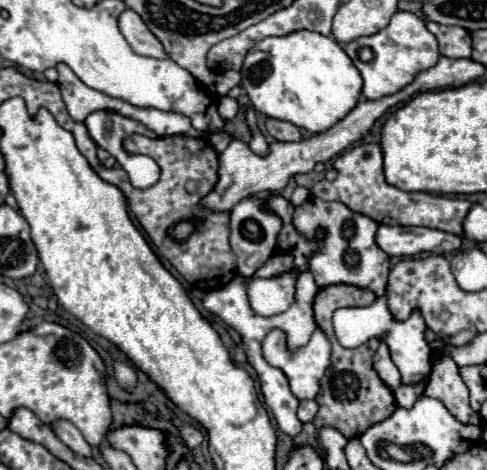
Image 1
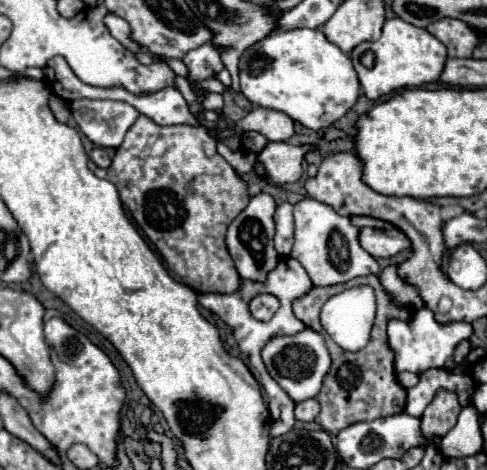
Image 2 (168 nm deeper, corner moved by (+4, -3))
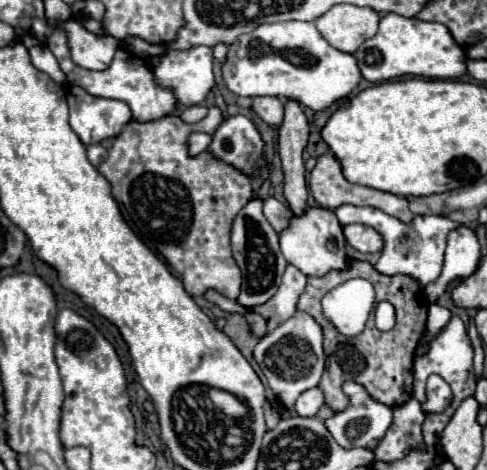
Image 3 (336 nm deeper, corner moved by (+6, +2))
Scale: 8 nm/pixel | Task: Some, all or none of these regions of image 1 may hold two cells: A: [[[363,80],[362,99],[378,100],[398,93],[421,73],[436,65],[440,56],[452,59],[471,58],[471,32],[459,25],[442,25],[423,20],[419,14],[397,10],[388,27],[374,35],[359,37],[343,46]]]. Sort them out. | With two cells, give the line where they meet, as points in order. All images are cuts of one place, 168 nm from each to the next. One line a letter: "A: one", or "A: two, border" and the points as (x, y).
A: two, border (425, 22), (425, 26), (435, 36), (438, 51), (441, 55)

